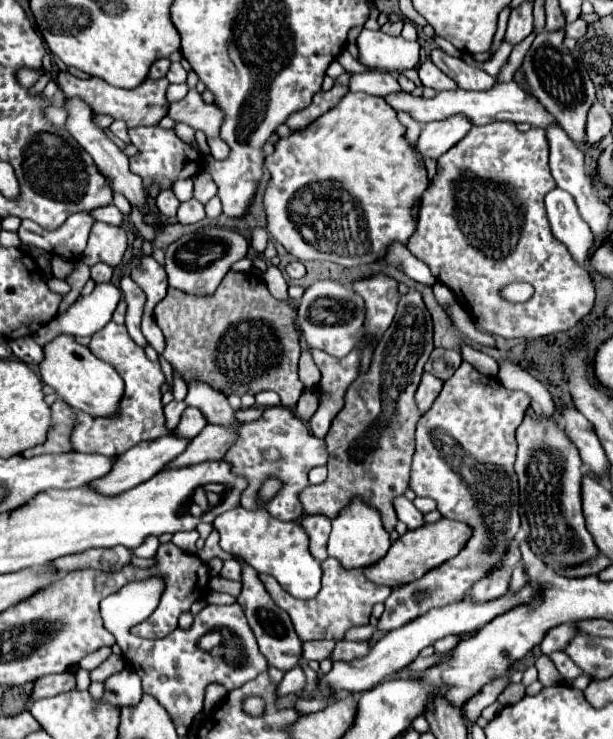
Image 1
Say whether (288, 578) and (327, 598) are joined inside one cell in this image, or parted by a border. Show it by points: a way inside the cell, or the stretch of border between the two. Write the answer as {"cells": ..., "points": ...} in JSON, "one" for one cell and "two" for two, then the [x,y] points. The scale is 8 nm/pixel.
{"cells":"two","points":[[259,574],[274,577],[292,597],[308,600],[316,597],[320,592],[322,578],[321,562]]}

